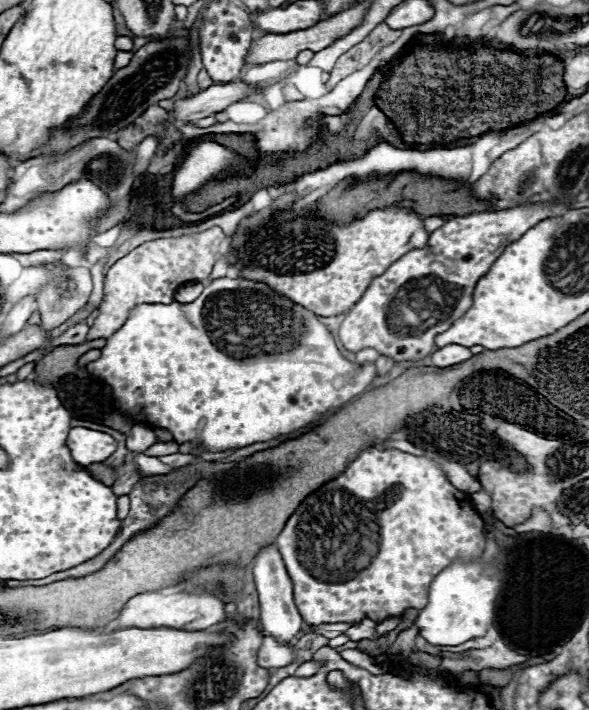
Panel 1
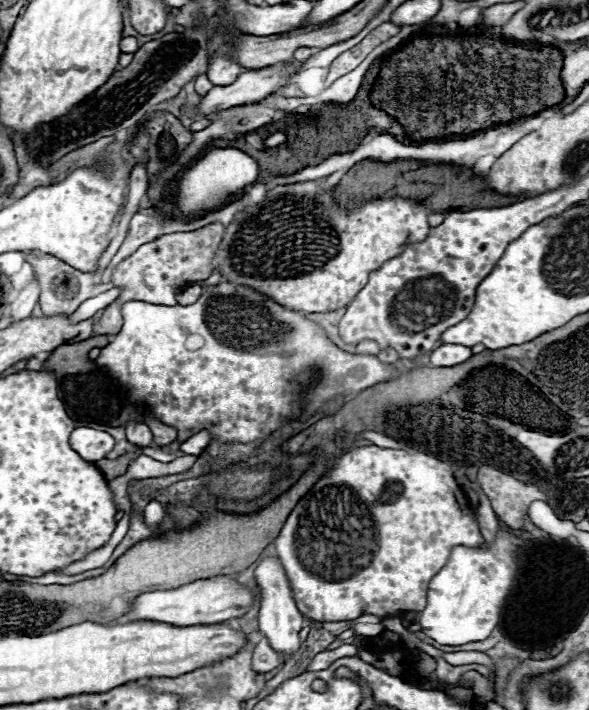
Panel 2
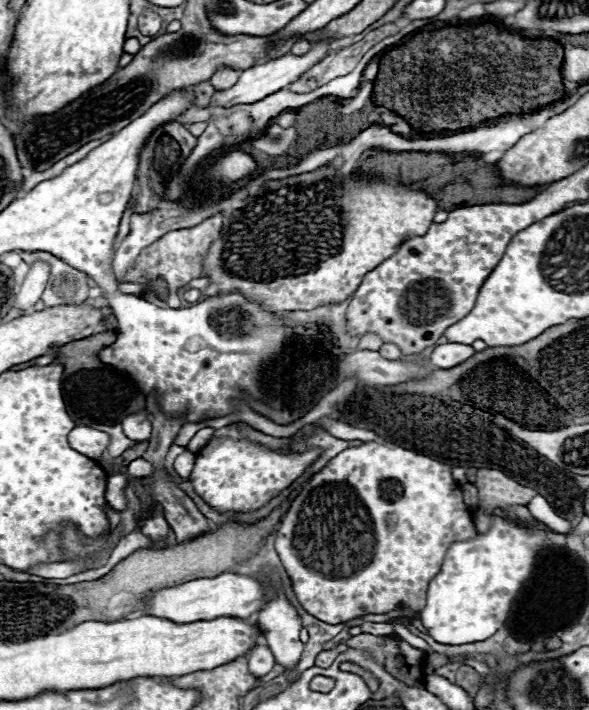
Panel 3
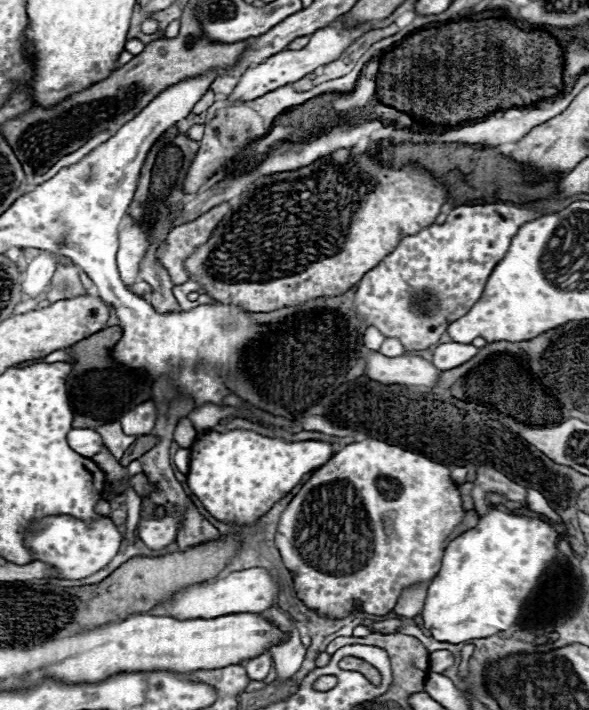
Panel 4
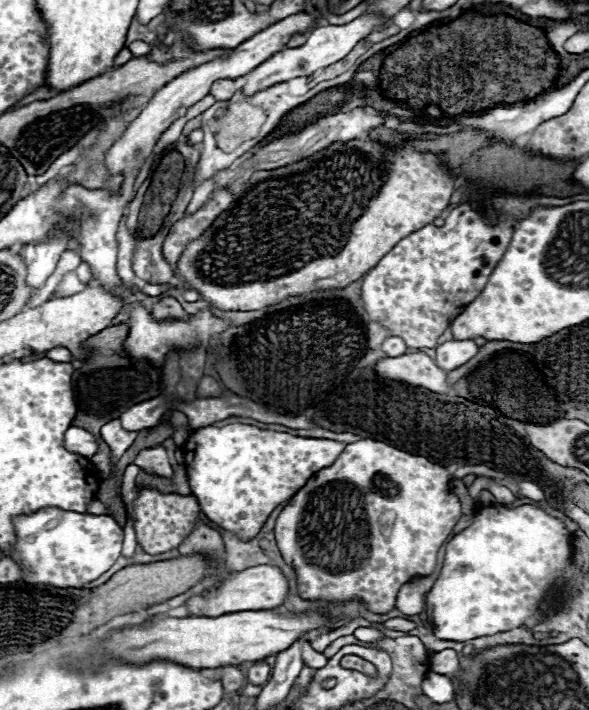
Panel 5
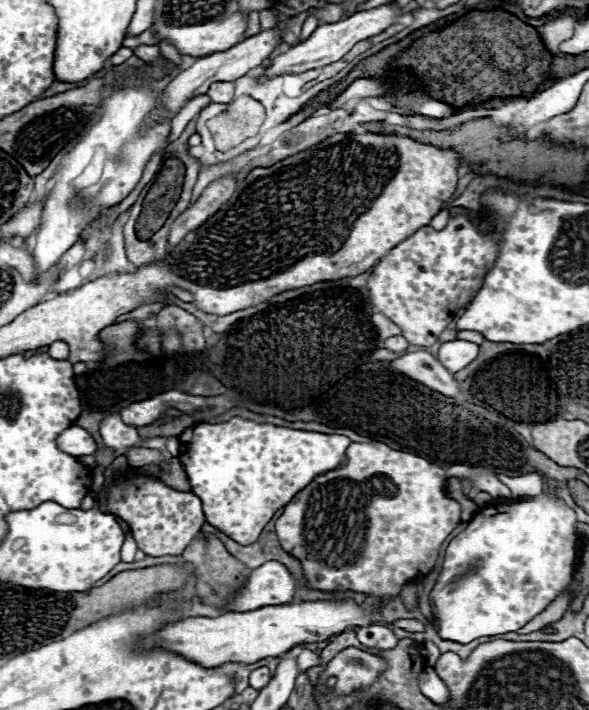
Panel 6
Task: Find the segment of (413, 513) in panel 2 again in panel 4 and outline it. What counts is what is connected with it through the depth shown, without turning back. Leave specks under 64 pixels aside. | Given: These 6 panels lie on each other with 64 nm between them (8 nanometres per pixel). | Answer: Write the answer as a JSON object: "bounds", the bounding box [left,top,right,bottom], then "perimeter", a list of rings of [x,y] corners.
{"bounds":[276,438,466,618],"perimeter":[[[366,438],[362,442],[348,444],[346,448],[336,452],[332,456],[332,460],[328,464],[324,464],[322,468],[318,468],[312,474],[312,478],[300,488],[300,492],[292,498],[292,502],[280,514],[280,522],[278,522],[278,530],[276,530],[276,546],[282,554],[282,562],[286,564],[286,568],[294,576],[294,590],[296,590],[298,598],[308,608],[314,608],[318,614],[330,616],[330,618],[344,618],[352,610],[362,610],[362,612],[368,612],[368,614],[384,616],[384,614],[394,610],[394,604],[400,598],[400,592],[404,588],[408,588],[412,584],[418,584],[418,582],[432,580],[436,576],[436,572],[440,570],[442,554],[444,554],[444,542],[452,534],[452,530],[464,520],[464,514],[466,512],[462,510],[462,500],[460,500],[456,484],[450,478],[450,468],[448,466],[436,464],[436,462],[424,458],[424,456],[402,450],[398,446],[390,446],[386,442]]]}

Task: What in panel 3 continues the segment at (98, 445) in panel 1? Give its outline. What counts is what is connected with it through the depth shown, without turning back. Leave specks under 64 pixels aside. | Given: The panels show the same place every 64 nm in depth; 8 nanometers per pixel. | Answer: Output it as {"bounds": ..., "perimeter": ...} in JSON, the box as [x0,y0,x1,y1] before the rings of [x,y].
{"bounds":[68,426,108,458],"perimeter":[[[76,426],[70,436],[68,436],[68,442],[70,446],[80,452],[82,456],[88,456],[88,458],[98,458],[104,454],[104,450],[108,448],[108,434],[96,430],[96,428],[90,428],[90,426]]]}

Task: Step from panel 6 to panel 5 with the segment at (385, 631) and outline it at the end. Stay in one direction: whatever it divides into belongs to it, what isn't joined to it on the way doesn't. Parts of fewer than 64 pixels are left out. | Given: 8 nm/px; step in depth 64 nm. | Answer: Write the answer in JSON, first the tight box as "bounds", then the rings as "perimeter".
{"bounds":[354,626,386,642],"perimeter":[[[370,626],[370,628],[358,628],[356,632],[354,632],[354,636],[360,640],[360,642],[378,642],[378,640],[382,640],[382,638],[386,638],[378,628],[374,628],[374,626]]]}

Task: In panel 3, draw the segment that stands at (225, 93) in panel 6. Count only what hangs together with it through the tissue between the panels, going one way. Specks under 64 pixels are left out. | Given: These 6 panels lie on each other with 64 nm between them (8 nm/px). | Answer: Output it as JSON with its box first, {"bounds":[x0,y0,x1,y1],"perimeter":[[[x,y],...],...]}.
{"bounds":[210,68,240,90],"perimeter":[[[220,68],[214,72],[214,76],[210,78],[210,84],[216,88],[216,90],[228,90],[232,88],[232,84],[236,84],[240,72],[238,70],[232,70],[232,68]]]}

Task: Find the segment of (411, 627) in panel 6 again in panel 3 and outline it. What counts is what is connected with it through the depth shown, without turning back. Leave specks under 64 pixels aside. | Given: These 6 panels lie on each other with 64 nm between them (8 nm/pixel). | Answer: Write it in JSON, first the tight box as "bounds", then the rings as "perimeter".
{"bounds":[362,622,394,636],"perimeter":[[[364,622],[362,632],[366,634],[376,634],[376,636],[392,636],[394,626],[390,622]]]}

